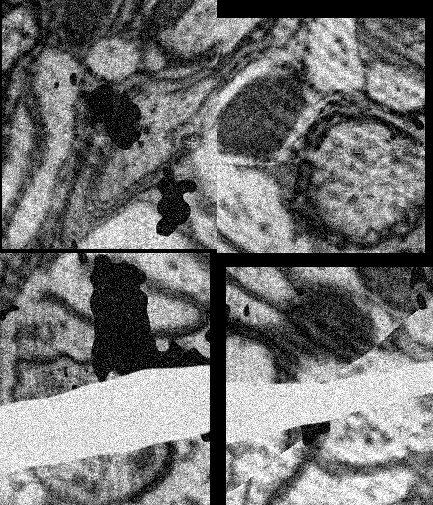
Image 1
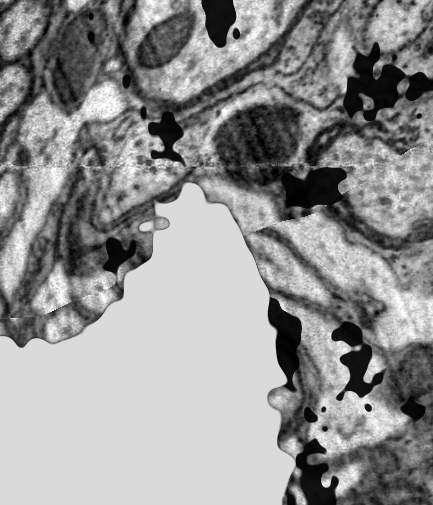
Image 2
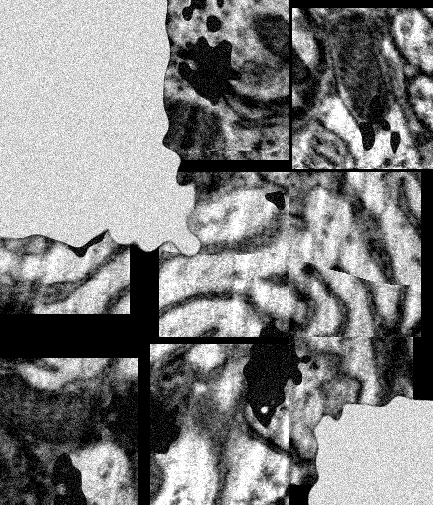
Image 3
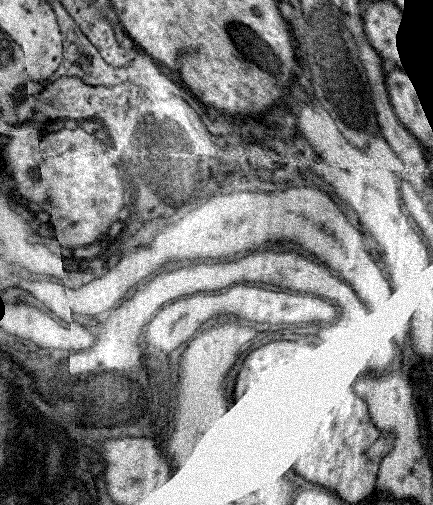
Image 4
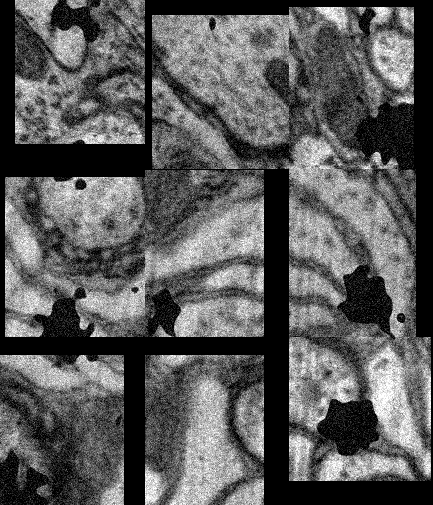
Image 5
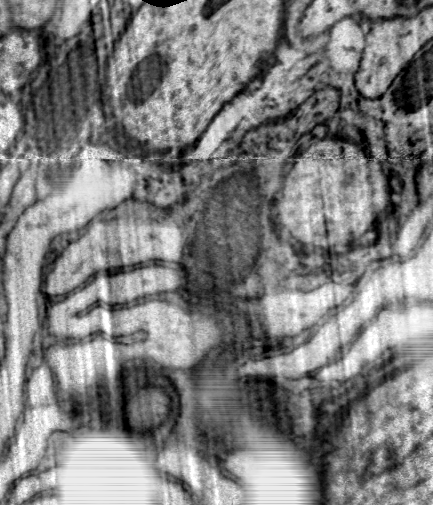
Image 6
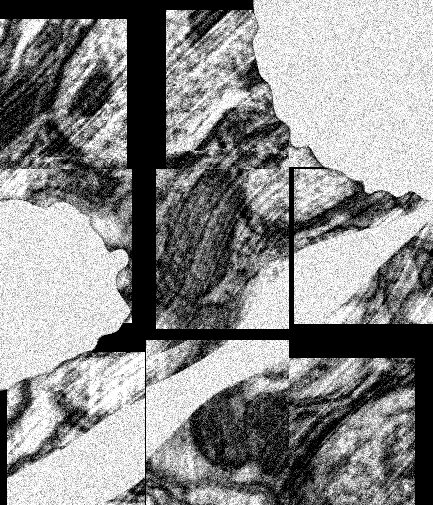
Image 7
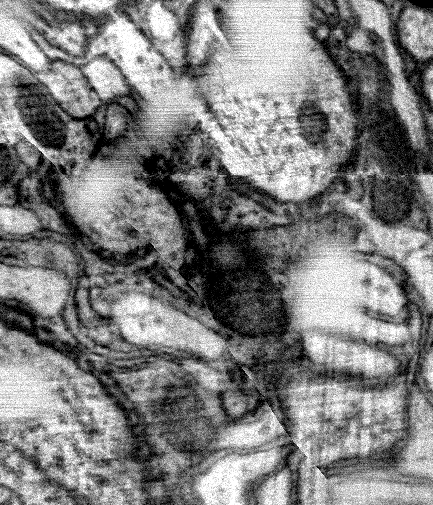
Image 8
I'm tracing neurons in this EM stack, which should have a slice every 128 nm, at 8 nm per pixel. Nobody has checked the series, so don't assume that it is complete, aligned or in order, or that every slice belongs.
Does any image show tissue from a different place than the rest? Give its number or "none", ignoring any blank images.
none

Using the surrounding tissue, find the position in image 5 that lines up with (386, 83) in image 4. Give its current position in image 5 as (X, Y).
(379, 92)

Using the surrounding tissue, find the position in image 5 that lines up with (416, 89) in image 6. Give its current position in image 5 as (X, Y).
(31, 65)

